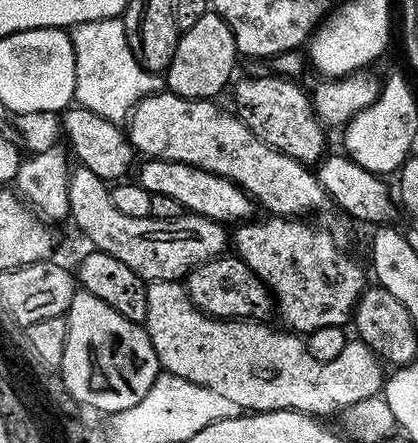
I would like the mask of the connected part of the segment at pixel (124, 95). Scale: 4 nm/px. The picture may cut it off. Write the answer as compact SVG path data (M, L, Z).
M121 17L81 22L69 31L69 35L76 52L74 96L77 105L104 116L110 122L122 124L142 98L163 89L163 75L144 70L131 52Z

